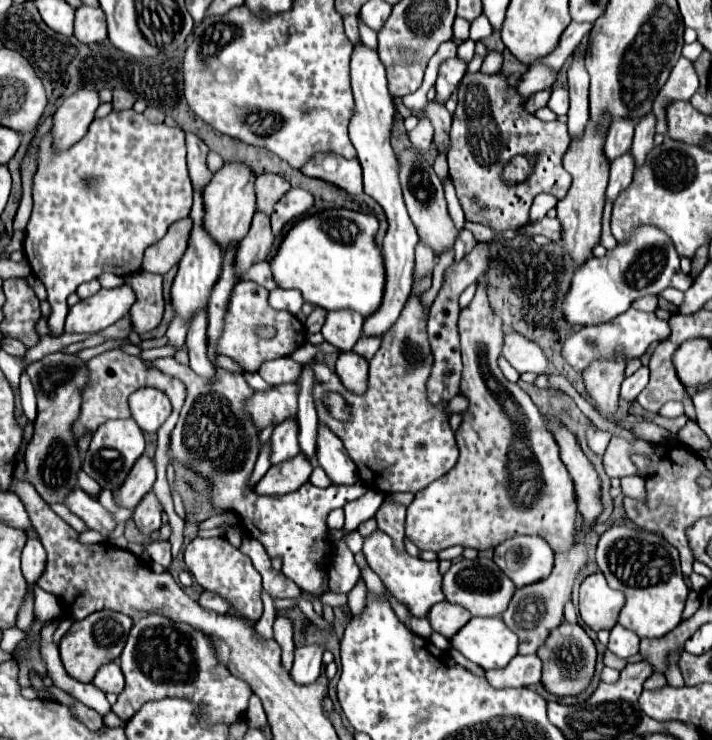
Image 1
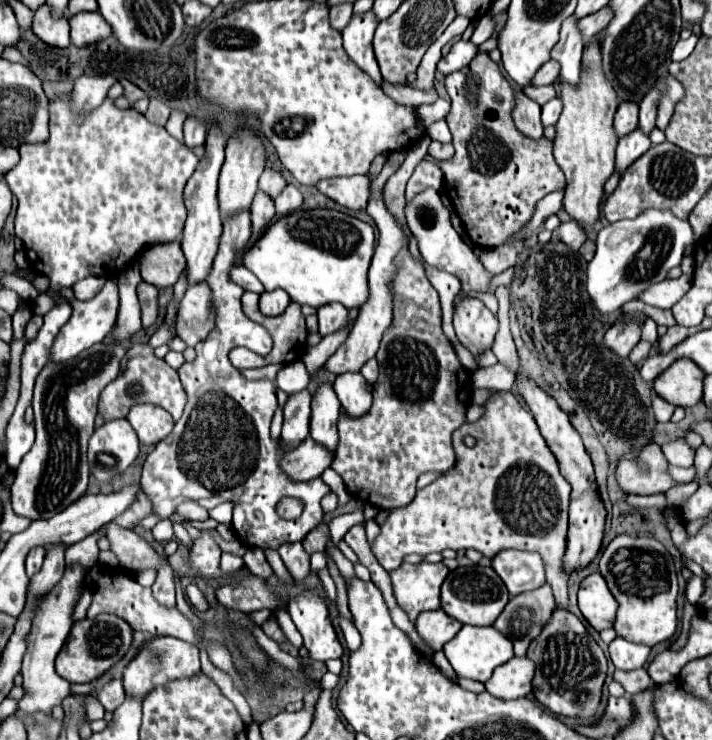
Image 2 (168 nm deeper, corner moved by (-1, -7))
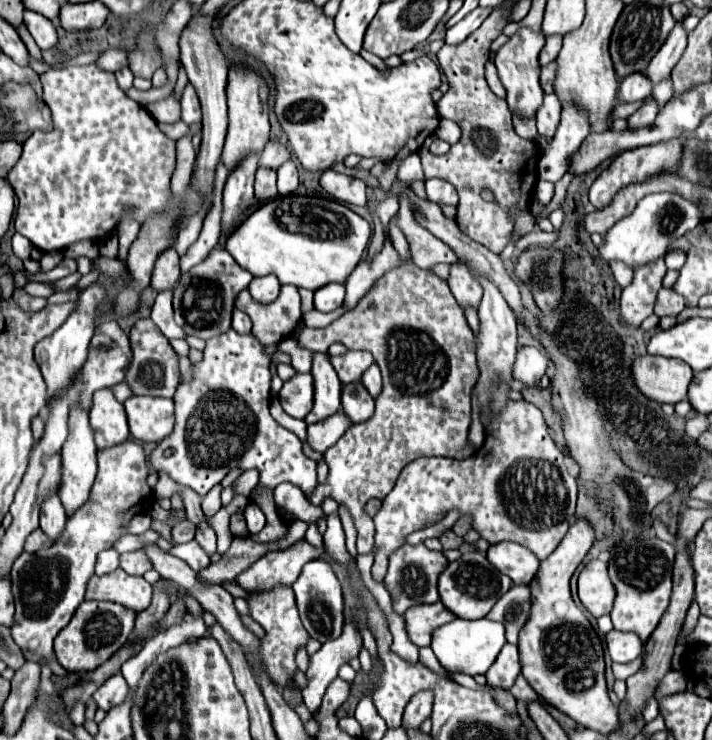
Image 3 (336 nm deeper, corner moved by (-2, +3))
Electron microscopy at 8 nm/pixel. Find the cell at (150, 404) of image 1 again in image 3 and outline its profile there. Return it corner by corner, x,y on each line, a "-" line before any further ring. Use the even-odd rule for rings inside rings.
132,396
124,402
132,438
160,442
174,428
174,402
170,398

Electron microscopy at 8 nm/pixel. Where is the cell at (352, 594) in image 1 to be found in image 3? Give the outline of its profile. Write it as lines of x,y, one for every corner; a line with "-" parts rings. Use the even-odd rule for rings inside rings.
282,482
274,488
274,502
276,506
286,508
288,514
294,514
294,518
304,520
304,522
316,522
318,518
324,516
320,506
312,506
302,490
290,482

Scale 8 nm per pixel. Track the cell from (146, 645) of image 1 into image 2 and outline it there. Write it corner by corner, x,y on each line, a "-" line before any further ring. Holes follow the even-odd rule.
149,636
145,640
145,648
141,648
141,652
137,652
137,656
125,666
123,686
129,696
143,700
153,688
169,684
169,680
193,678
197,672
201,672
201,662
199,662
199,650
193,644
187,644
173,636

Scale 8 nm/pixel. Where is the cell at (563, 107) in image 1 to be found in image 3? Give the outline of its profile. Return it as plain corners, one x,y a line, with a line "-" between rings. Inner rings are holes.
546,94
544,106
540,106
540,110
536,112
538,134
552,138
554,130
558,128
558,122
560,122
560,102
558,102
556,94

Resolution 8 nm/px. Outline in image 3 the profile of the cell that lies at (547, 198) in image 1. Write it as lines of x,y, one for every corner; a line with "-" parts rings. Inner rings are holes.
562,106
562,120
552,144
542,150
538,160
538,178
558,182
568,172
570,156
580,148
582,140
590,134
590,122
578,106

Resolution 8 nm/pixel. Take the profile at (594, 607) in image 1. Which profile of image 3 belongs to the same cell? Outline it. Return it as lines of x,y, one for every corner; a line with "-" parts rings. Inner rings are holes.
590,560
578,576
578,598
582,606
594,618
600,618
610,614
614,594
616,590
608,578
608,564
602,560

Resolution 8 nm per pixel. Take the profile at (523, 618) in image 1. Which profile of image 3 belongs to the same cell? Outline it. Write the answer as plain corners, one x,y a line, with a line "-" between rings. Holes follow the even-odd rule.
512,586
488,612
486,618
498,620
506,628
506,640
510,644
518,644
518,632
526,624
530,612
530,588
528,586

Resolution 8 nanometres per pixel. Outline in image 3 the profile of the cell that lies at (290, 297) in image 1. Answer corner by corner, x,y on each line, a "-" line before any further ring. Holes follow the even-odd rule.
260,276
260,278
254,278
248,286
248,292
252,294
254,300
262,302
262,304
268,304
268,302
274,302
278,298
278,292
280,292
280,282
278,278
274,276

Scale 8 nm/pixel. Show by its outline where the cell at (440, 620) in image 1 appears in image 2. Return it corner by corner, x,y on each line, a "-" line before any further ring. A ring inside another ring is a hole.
433,610
433,612
423,612
417,622
417,632
419,636
433,648
433,650
443,650
443,646
457,636
461,630
461,622
453,620
449,614
443,610

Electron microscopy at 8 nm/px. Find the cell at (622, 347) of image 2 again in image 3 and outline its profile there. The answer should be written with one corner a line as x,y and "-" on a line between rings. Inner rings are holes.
658,258
658,262
650,262
650,266
638,266
638,270
634,270
634,280
622,290
620,300
624,324
638,328
642,320
654,312
652,308
656,302
656,294
662,288
664,274
664,258

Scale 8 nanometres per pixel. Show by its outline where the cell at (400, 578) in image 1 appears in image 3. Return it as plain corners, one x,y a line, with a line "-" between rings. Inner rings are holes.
404,544
398,550
394,550
394,554
390,554
388,574
384,578
384,586
390,592
394,602
394,612
404,614
410,606
438,602
440,596
436,584
438,584
438,576
444,572
446,566
448,560
444,558
444,554
436,550
428,550
424,544
416,544
416,546

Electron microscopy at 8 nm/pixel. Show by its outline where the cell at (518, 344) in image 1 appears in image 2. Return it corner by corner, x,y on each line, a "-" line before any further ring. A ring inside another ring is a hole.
495,364
493,368
479,368
473,372
473,390
477,388
495,388
495,390
511,390
515,384
515,372
505,364

